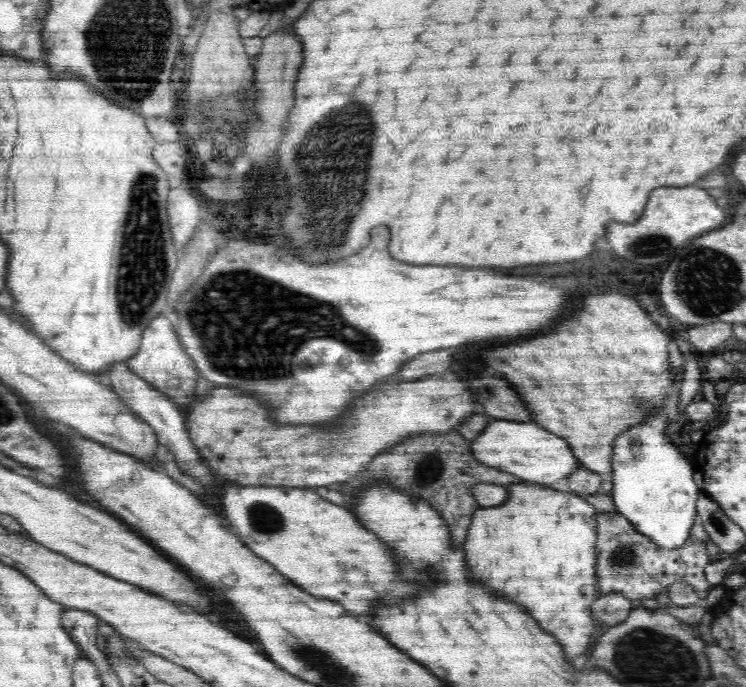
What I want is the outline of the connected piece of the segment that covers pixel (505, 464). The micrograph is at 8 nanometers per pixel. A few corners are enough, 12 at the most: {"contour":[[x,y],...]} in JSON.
{"contour":[[496,420],[474,440],[483,465],[537,484],[580,465],[538,424]]}

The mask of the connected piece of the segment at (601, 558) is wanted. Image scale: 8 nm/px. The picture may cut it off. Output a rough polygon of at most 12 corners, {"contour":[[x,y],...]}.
{"contour":[[617,511],[596,514],[601,594],[708,596],[706,546],[664,550]]}

